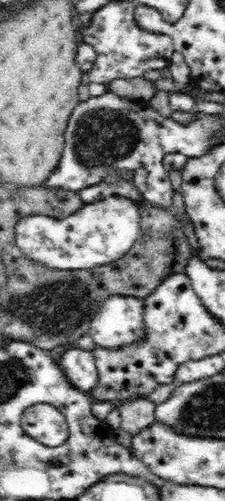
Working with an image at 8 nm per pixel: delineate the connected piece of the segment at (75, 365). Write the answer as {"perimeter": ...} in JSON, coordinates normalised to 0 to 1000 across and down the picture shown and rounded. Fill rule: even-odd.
{"perimeter":[[[347,693],[289,699],[267,717],[267,733],[333,776],[400,784],[436,772],[440,747],[404,701]]]}

